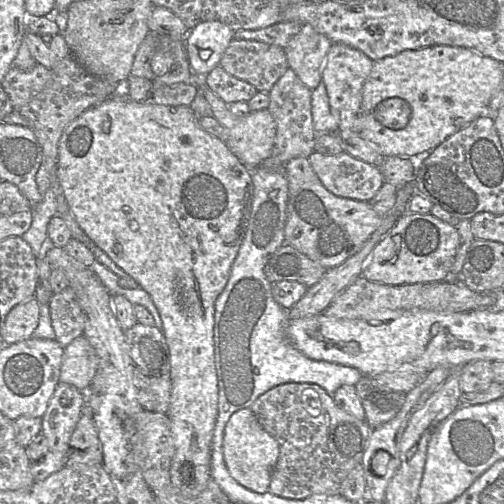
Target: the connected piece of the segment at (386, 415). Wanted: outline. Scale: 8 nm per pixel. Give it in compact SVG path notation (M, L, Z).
M362 375L355 387L371 430L395 418L406 400L405 393L394 392L368 375Z

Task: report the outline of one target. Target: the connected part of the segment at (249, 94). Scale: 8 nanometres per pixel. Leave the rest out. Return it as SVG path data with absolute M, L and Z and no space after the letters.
M220 65L203 77L203 83L226 104L248 102L258 92L251 84L228 74Z

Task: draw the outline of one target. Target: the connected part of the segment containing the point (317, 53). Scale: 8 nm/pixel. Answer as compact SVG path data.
M302 25L284 49L288 67L310 90L318 87L322 78L322 66L332 45L324 34L316 32L310 25Z

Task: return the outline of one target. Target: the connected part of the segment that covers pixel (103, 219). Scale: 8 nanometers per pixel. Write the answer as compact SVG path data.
M110 97L84 111L63 130L58 142L57 178L66 202L80 228L110 259L129 274L154 302L163 324L163 334L169 349L172 394L167 415L175 442L175 454L170 467L172 485L187 498L199 496L208 487L211 477L211 445L218 415L218 380L214 362L215 302L224 290L232 264L246 234L251 213L254 186L250 171L217 137L204 131L198 116L190 106L141 104L127 97Z

